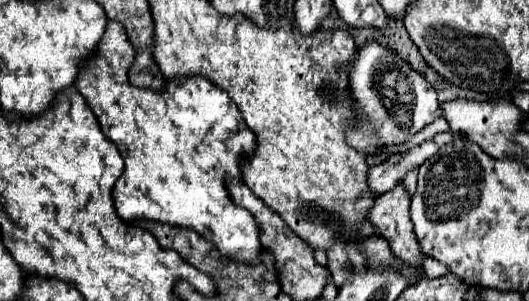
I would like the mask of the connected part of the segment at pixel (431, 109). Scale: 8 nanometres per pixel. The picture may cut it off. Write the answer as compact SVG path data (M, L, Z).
M376 40L358 46L356 60L352 60L348 74L348 90L356 100L358 116L348 122L346 140L348 146L358 148L358 152L376 156L382 146L400 146L440 116L438 96L430 82L396 52L390 52L390 48L380 46Z

